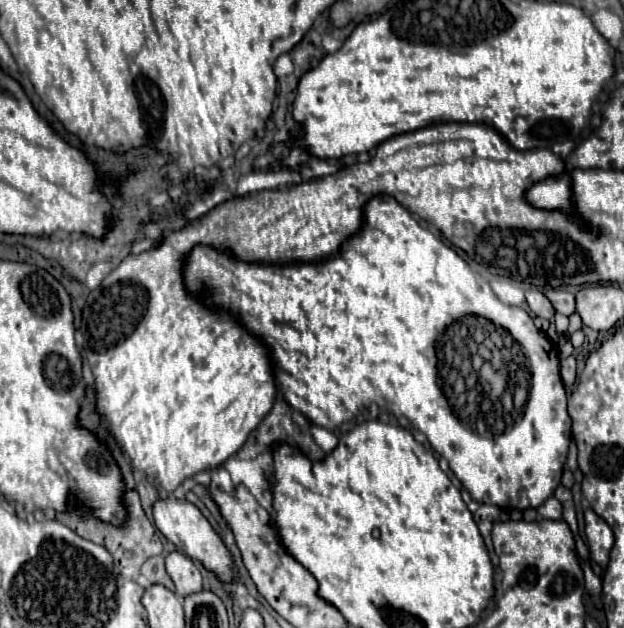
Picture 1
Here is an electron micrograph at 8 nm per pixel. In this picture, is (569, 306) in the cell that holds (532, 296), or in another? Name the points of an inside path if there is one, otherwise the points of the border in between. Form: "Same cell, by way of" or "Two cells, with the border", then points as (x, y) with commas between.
Two cells, with the border (544, 290), (546, 298), (550, 300), (551, 305), (554, 307), (555, 313)

